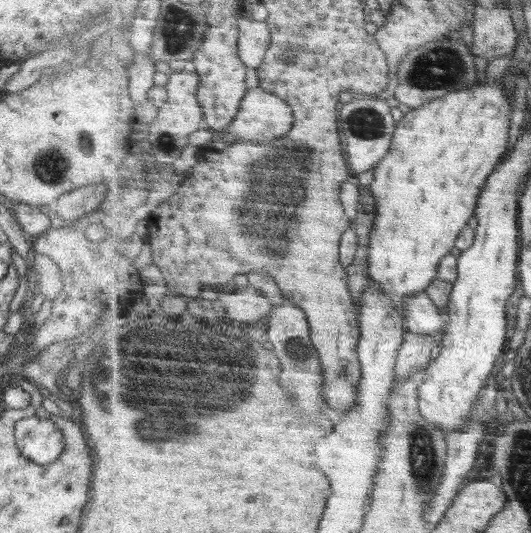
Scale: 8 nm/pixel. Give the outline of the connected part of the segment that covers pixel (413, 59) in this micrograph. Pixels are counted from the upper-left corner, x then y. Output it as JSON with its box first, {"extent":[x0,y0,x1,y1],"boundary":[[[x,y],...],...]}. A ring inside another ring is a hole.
{"extent":[395,39,481,109],"boundary":[[[462,39],[437,40],[408,52],[398,66],[399,84],[395,97],[401,104],[416,109],[432,100],[448,95],[450,92],[469,88],[481,82],[481,76],[476,75],[477,62],[475,62],[474,55],[473,50],[469,49]]]}

